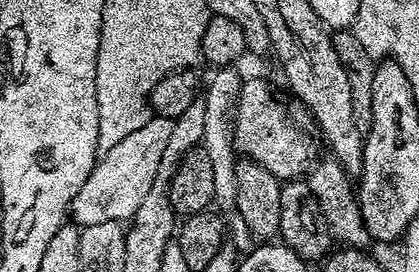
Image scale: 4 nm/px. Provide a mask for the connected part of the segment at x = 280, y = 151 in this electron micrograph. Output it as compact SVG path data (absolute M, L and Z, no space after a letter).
M251 78L242 83L239 100L235 103L231 138L235 149L242 157L252 158L265 172L273 172L281 180L295 180L299 174L316 161L317 155L311 147L311 138L295 127L285 107L263 78Z

